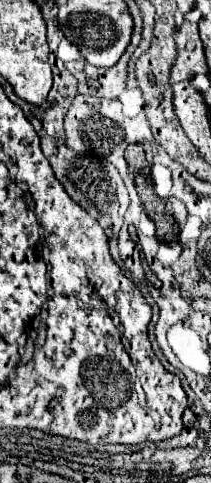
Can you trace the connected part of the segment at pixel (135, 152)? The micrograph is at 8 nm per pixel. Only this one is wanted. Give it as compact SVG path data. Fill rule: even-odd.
M128 145L126 159L128 159L128 165L134 173L140 173L146 167L146 157L144 157L142 145Z

